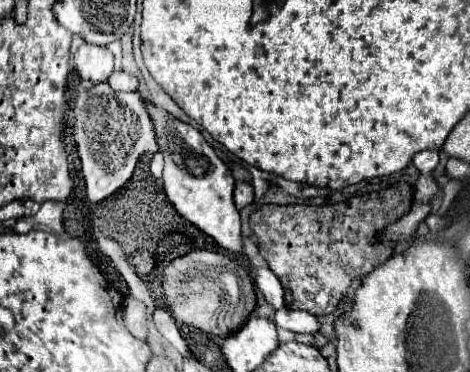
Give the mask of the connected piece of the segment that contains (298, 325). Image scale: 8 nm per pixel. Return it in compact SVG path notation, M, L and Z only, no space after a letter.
M279 309L275 313L277 325L283 329L289 329L293 333L307 333L315 335L319 329L319 321L315 315L309 315L305 311L289 311L289 309Z

